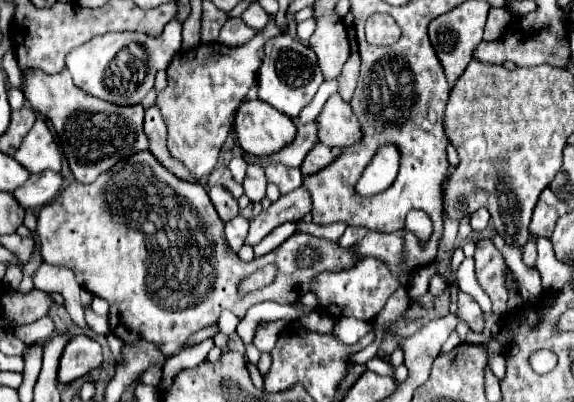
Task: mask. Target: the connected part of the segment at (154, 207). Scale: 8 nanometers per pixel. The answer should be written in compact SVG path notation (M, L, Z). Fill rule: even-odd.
M148 150L120 160L118 164L114 164L114 168L110 168L110 172L104 172L92 184L72 182L68 188L64 188L54 202L42 206L38 214L36 234L40 238L40 254L46 264L70 268L82 288L104 298L110 304L110 330L118 338L122 338L124 342L150 340L158 344L158 348L166 356L176 354L190 334L216 324L222 310L230 310L242 318L250 306L264 300L272 300L278 304L298 302L310 290L310 282L316 274L324 270L338 272L358 262L354 256L354 248L340 248L334 242L302 232L290 236L270 254L254 258L252 262L242 262L238 254L230 252L230 246L226 244L224 222L214 210L206 188L200 182L176 180L176 176L172 172L166 172L166 168L162 168L162 164L158 164L158 160L154 160ZM306 246L316 250L320 260L314 260L310 266L300 268L296 264L298 252ZM272 262L276 262L278 266L274 282L258 292L240 296L238 282L254 270Z

